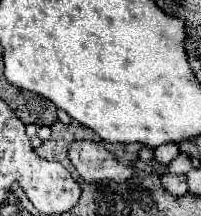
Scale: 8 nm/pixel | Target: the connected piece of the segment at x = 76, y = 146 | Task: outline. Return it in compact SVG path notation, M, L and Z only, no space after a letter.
M74 141L68 147L68 157L78 175L86 183L100 183L100 181L114 181L124 183L134 177L134 169L118 163L114 155L102 145L92 141Z

